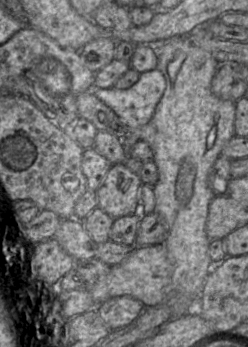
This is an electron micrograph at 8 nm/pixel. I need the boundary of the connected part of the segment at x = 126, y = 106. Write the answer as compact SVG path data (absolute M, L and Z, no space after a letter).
M154 69L141 73L139 80L127 89L92 89L93 94L129 127L129 133L121 139L127 155L132 145L139 140L137 128L150 121L165 88L164 75L160 70Z

